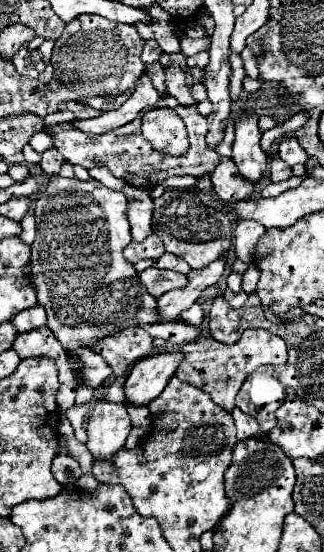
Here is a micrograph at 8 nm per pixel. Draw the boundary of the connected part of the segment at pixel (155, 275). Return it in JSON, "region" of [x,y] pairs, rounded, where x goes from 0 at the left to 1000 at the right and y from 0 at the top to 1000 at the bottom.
{"region":[[[457,484],[444,495],[432,495],[432,509],[451,516],[457,531],[469,538],[494,538],[531,524],[574,520],[580,505],[543,491],[500,491],[481,484]]]}

